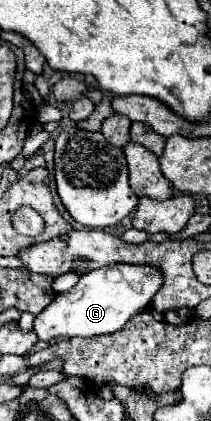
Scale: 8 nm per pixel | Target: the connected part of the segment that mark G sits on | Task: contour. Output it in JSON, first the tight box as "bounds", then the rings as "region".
{"bounds":[34,265,162,341],"region":[[[108,265],[100,271],[90,271],[82,275],[80,281],[64,293],[58,293],[52,303],[38,313],[34,319],[34,331],[42,341],[62,339],[62,337],[94,337],[116,333],[124,323],[144,311],[160,289],[162,275],[156,267],[134,267],[134,265]]]}

